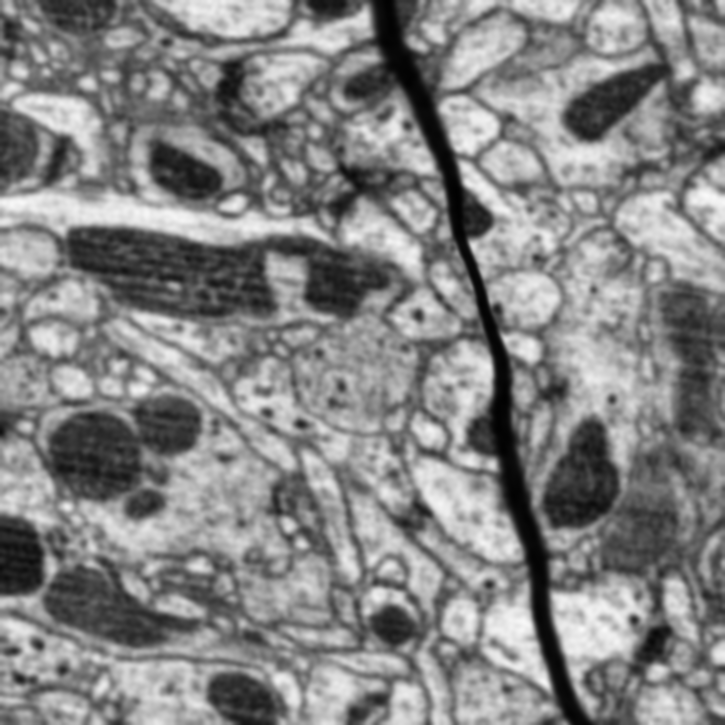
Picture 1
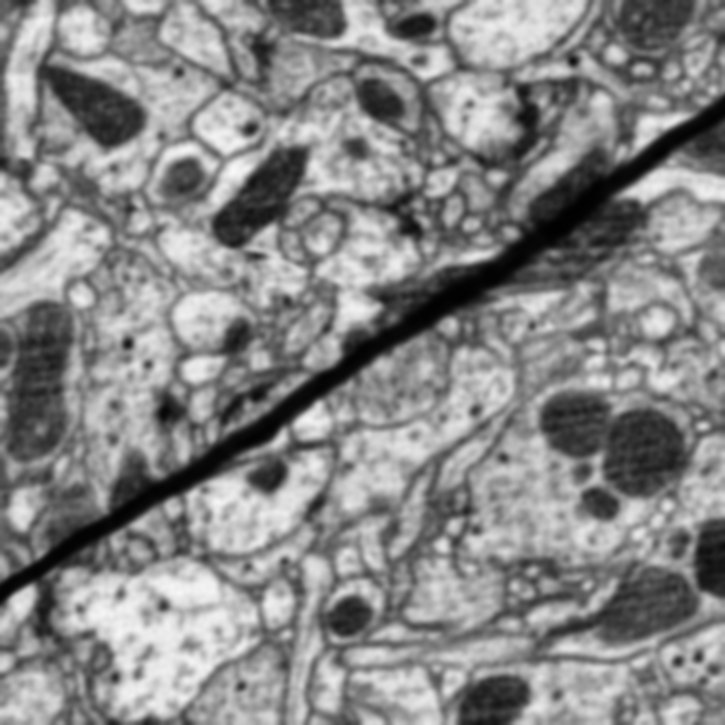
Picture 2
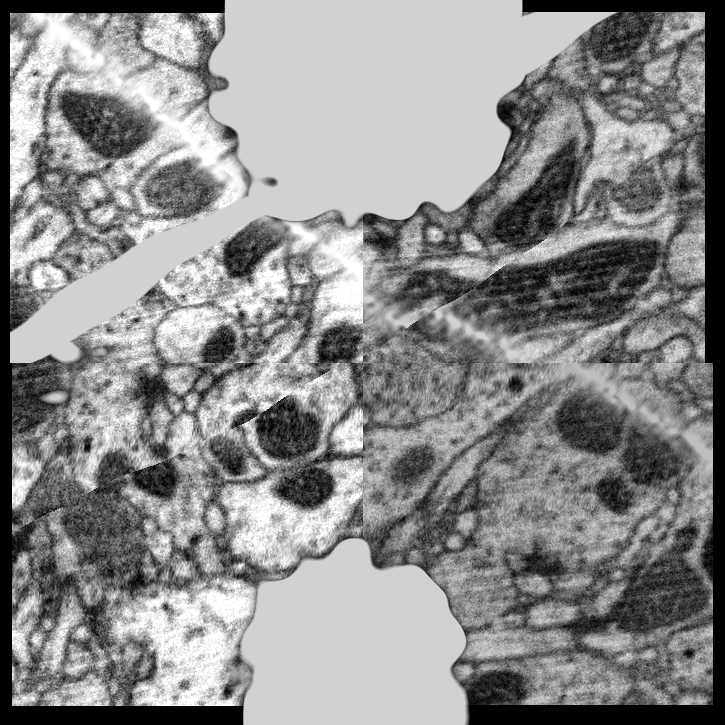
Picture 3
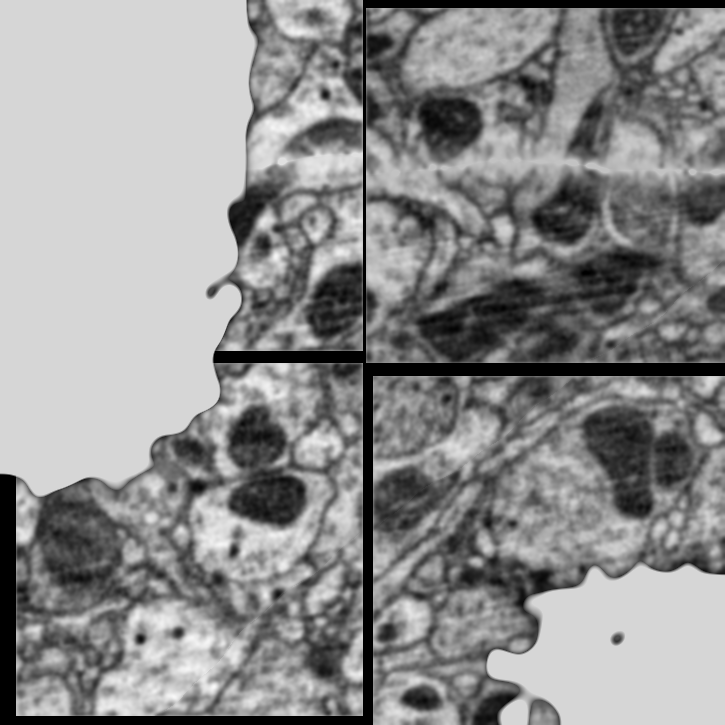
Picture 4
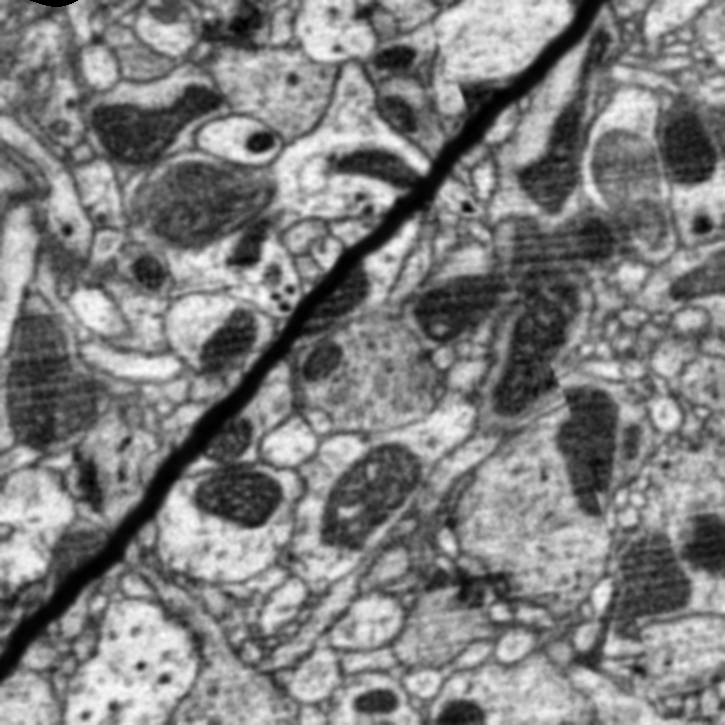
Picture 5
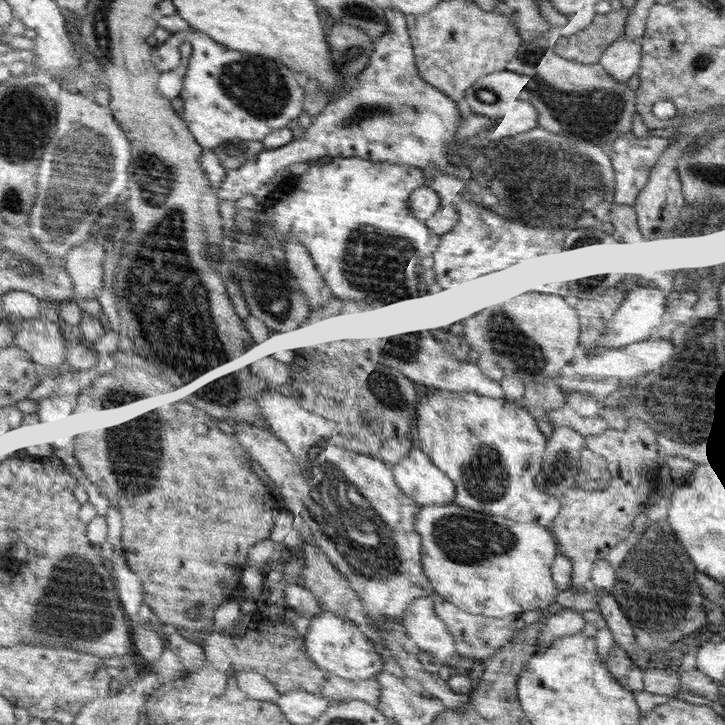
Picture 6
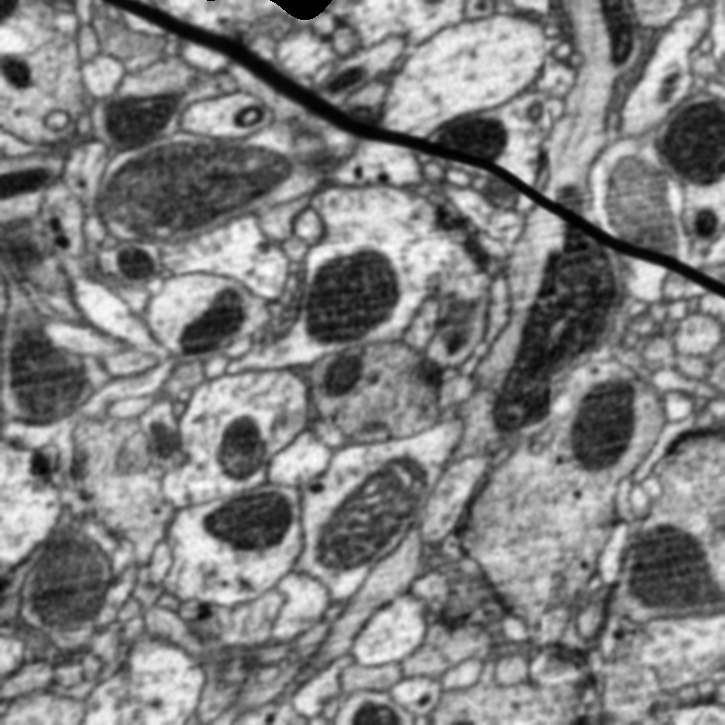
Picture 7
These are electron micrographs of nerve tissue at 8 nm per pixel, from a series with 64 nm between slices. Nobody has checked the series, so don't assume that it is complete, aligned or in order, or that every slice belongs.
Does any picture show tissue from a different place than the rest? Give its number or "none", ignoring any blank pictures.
none

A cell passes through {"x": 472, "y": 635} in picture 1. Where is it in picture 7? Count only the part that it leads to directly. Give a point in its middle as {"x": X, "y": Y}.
{"x": 306, "y": 598}

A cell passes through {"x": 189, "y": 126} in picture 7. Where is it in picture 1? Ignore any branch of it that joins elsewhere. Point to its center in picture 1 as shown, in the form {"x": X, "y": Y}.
{"x": 458, "y": 125}

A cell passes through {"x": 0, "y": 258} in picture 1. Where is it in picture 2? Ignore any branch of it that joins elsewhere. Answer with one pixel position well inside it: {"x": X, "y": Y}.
{"x": 679, "y": 224}

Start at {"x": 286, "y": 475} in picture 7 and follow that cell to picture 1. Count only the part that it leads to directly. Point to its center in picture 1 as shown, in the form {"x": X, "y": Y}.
{"x": 429, "y": 437}

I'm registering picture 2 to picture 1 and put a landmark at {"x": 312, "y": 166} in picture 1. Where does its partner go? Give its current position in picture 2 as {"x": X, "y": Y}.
{"x": 440, "y": 192}

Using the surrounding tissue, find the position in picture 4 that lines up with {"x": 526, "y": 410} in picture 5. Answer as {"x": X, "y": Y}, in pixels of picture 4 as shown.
{"x": 562, "y": 409}

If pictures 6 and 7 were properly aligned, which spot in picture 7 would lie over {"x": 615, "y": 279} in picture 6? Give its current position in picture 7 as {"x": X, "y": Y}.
{"x": 111, "y": 263}

